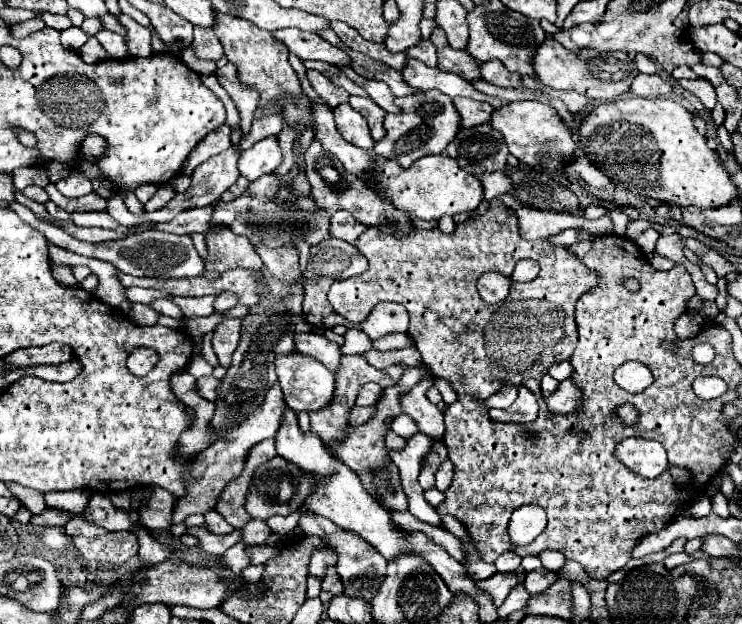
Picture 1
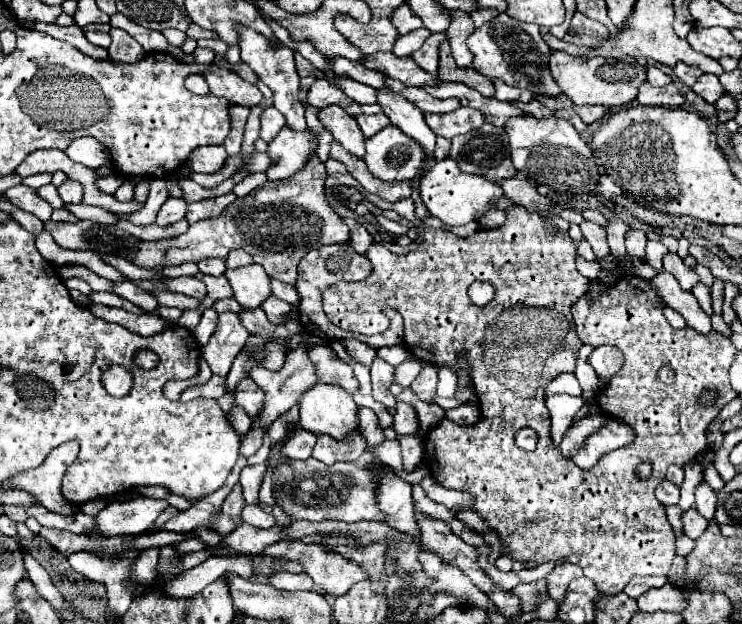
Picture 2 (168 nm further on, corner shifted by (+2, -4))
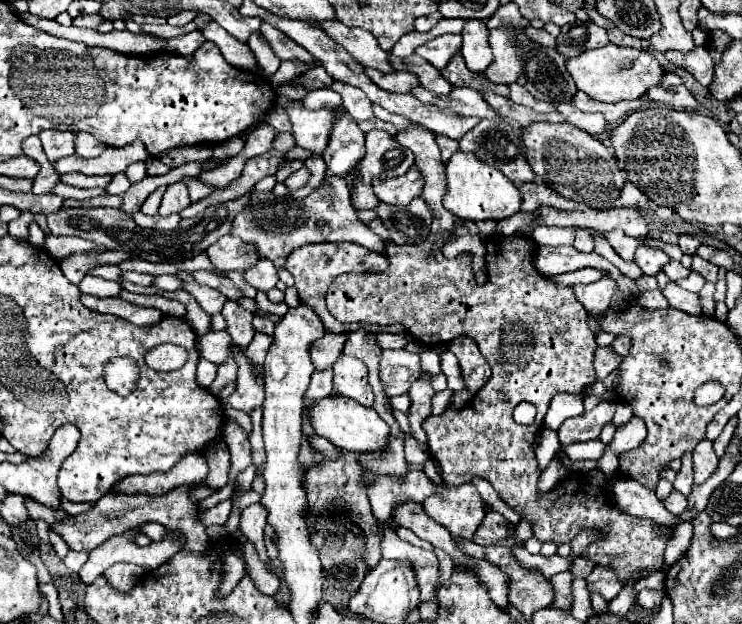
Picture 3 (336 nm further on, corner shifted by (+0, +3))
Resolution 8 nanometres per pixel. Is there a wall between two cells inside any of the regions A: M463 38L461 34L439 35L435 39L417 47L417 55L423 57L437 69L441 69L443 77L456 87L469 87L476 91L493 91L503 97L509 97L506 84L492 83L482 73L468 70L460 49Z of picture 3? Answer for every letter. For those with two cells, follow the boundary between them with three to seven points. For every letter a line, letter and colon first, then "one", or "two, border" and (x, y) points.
A: two, border (459, 52), (456, 52), (441, 70)

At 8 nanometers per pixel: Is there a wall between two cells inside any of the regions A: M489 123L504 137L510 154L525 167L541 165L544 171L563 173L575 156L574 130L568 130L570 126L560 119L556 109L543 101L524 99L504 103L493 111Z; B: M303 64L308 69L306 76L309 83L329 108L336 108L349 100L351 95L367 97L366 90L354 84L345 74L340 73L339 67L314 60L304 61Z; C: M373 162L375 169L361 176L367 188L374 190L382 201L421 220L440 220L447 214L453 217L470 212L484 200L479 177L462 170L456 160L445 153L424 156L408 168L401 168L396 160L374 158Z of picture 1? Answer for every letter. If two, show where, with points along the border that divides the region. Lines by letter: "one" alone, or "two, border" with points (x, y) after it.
A: one
B: two, border (308, 69), (319, 71), (333, 83), (340, 85), (351, 94)
C: one

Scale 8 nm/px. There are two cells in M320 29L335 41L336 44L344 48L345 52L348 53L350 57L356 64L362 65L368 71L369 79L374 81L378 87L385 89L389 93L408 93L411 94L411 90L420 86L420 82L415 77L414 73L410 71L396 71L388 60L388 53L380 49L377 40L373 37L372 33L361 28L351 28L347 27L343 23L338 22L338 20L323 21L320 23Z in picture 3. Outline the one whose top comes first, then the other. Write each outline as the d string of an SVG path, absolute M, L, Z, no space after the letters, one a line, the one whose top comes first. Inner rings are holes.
M338 20L323 21L319 27L332 41L344 48L356 64L381 73L395 70L389 63L388 53L380 49L376 38L369 31L347 27Z
M368 69L369 79L374 81L378 87L385 89L389 93L408 93L411 90L420 86L420 82L410 71L396 71L381 73L377 70Z

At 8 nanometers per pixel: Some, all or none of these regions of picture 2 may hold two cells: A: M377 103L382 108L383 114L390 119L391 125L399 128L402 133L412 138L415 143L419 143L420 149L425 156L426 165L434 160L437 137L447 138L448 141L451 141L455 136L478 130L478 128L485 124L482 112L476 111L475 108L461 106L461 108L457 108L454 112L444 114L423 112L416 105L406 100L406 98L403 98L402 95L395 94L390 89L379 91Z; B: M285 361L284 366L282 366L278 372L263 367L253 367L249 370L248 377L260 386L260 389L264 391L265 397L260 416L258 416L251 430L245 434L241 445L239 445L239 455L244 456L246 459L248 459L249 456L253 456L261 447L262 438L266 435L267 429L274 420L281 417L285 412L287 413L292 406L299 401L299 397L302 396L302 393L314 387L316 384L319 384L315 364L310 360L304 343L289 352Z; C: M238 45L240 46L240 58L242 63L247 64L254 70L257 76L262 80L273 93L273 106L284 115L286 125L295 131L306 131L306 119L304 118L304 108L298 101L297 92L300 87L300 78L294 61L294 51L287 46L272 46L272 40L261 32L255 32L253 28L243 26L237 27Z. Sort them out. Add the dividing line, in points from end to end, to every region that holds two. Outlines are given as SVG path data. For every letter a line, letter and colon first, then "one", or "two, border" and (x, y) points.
A: two, border (423, 112), (422, 117), (425, 123), (437, 136)
B: one
C: one

